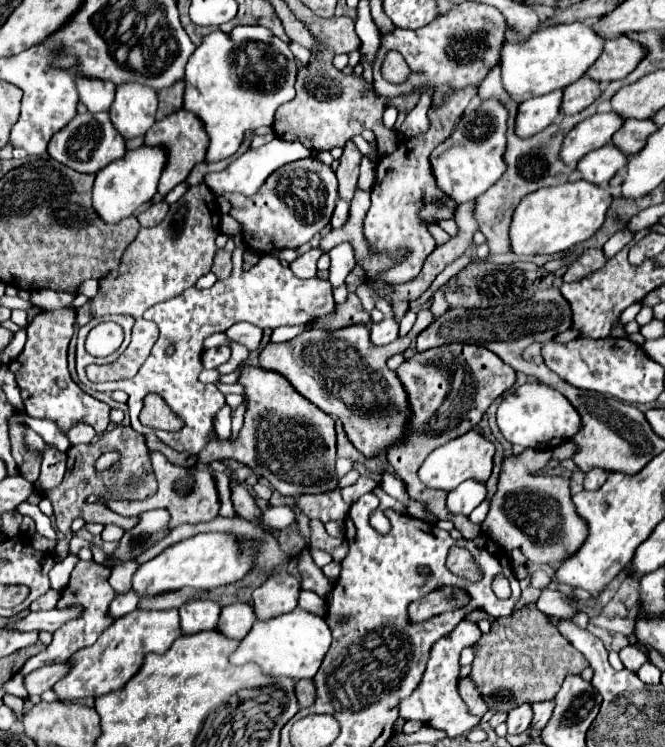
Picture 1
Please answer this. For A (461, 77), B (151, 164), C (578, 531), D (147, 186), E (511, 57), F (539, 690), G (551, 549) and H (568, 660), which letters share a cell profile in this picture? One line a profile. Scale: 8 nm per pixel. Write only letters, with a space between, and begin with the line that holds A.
A
B D
C G
E
F H

